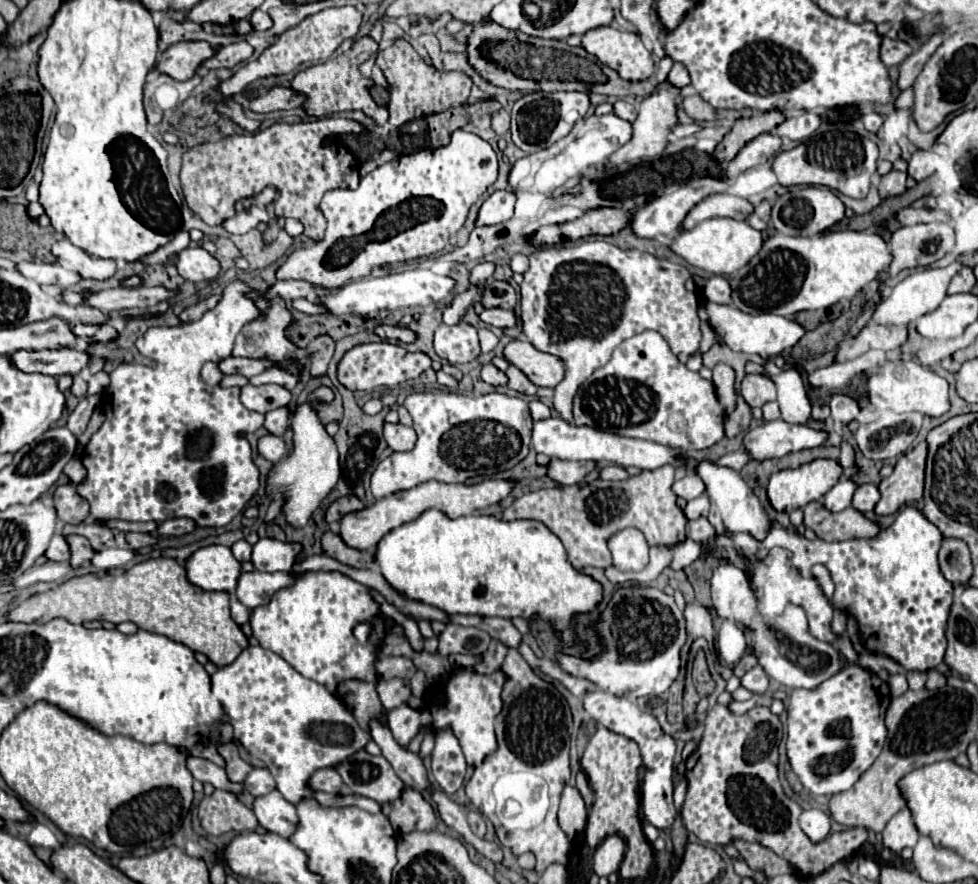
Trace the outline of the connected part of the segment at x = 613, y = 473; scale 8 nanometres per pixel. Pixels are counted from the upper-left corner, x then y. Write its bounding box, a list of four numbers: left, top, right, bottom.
[600,466,630,480]

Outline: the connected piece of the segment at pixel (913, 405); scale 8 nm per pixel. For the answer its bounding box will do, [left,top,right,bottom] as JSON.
[868,360,950,418]

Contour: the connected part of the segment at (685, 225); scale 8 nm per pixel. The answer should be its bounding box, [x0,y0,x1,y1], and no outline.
[682,194,754,230]

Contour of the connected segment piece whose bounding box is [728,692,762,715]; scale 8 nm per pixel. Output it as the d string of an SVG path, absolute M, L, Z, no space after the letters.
M753 692L753 694L754 696L750 700L743 701L743 702L734 701L728 704L729 710L734 714L740 715L754 708L756 706L756 700L760 699L762 697L762 694L756 694L756 692Z

